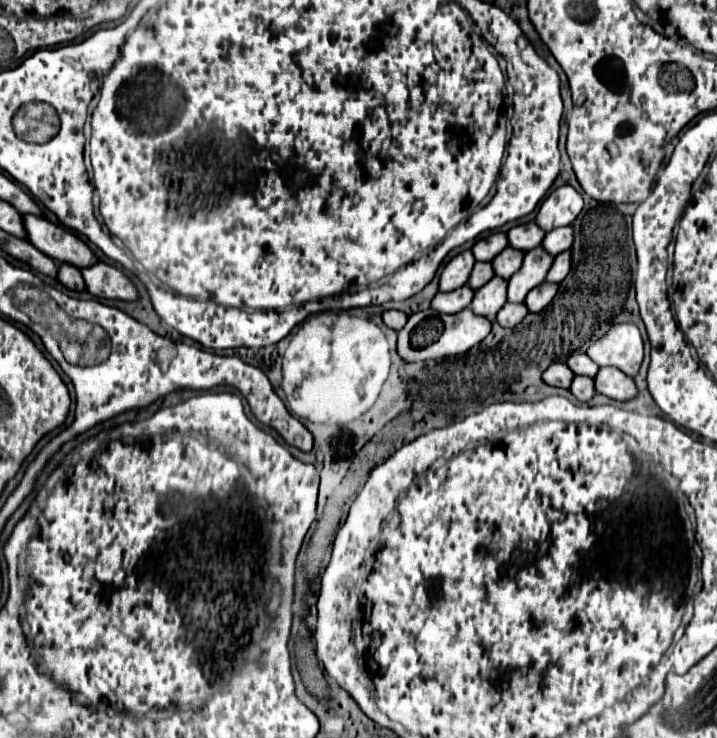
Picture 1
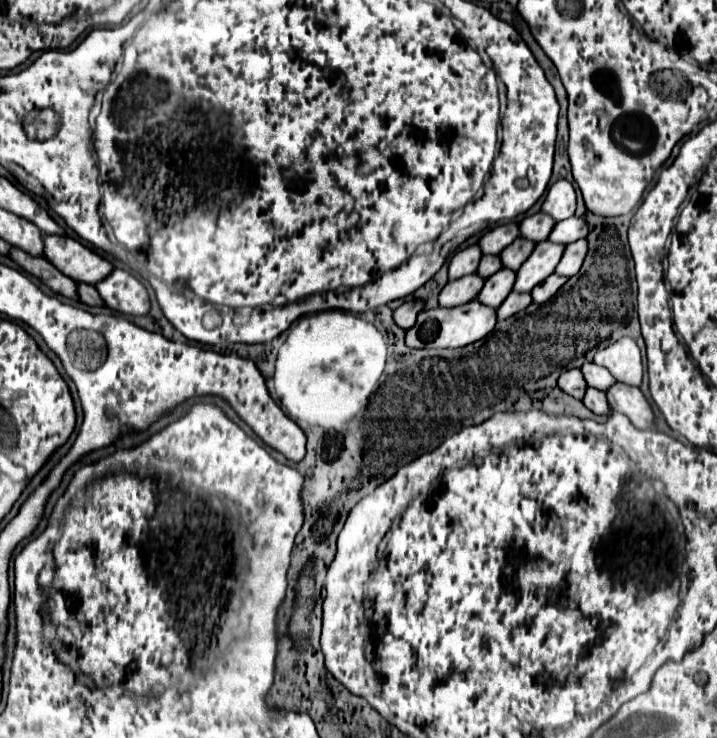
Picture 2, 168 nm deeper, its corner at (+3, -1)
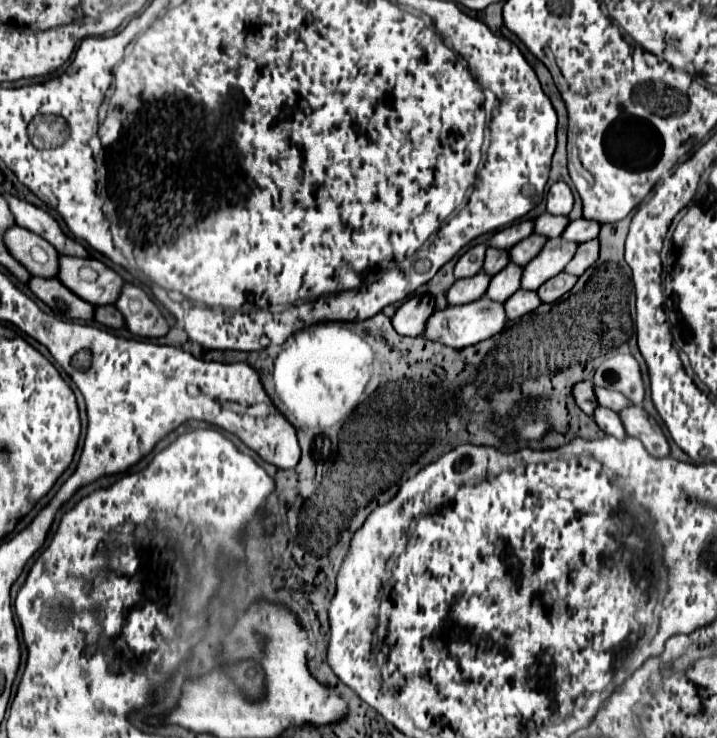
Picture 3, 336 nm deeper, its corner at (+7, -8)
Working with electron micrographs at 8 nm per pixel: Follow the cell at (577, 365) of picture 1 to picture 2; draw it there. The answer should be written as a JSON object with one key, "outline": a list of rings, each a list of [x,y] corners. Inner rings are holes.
{"outline":[[[583,364],[581,372],[583,372],[583,376],[585,376],[585,380],[587,380],[587,384],[591,388],[597,388],[597,390],[603,390],[603,392],[607,392],[617,382],[611,376],[609,370],[605,370],[605,368],[597,366],[597,364]]]}

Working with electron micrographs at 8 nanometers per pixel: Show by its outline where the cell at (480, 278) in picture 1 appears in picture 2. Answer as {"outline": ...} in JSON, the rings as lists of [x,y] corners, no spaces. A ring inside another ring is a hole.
{"outline":[[[483,256],[477,274],[483,276],[483,278],[489,278],[489,276],[493,276],[495,272],[499,272],[501,268],[503,268],[503,264],[501,264],[501,258],[499,258],[499,256]]]}

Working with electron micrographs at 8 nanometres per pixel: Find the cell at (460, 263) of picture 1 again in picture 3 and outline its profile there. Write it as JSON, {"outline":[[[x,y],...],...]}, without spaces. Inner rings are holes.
{"outline":[[[475,245],[471,247],[467,253],[463,253],[455,265],[455,279],[465,279],[465,277],[473,277],[481,271],[483,265],[483,257],[485,257],[485,245]]]}

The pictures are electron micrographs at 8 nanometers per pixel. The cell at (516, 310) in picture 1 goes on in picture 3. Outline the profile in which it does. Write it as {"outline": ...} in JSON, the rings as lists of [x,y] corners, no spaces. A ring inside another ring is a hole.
{"outline":[[[517,291],[505,301],[505,313],[507,319],[519,319],[525,313],[531,313],[541,305],[539,297],[535,291]]]}

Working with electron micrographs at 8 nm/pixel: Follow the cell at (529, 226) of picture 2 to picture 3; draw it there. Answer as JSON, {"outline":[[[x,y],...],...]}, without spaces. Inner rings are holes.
{"outline":[[[543,213],[535,219],[535,227],[533,227],[533,233],[537,235],[543,235],[547,239],[555,239],[563,233],[565,225],[569,223],[567,217],[561,217],[561,215],[549,215],[549,213]]]}

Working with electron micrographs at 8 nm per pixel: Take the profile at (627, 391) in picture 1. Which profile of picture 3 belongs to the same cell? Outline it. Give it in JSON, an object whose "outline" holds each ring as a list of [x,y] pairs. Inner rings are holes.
{"outline":[[[629,405],[627,409],[619,411],[619,417],[623,421],[627,435],[637,437],[651,455],[655,455],[655,457],[669,455],[669,443],[661,431],[661,427],[643,407]]]}

